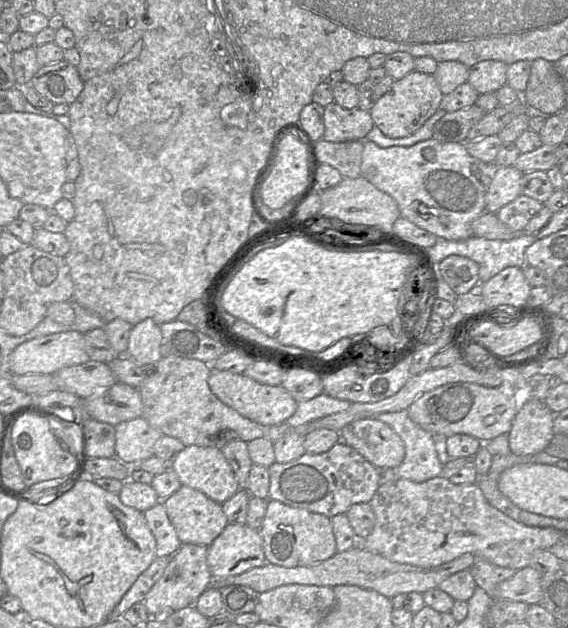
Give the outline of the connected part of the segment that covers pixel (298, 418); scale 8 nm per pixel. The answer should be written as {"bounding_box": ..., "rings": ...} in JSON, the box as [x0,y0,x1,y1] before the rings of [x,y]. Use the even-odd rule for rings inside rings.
{"bounding_box":[281,393,351,427],"rings":[[[322,393],[310,400],[297,402],[296,412],[281,424],[290,427],[306,425],[319,418],[344,411],[351,404],[347,400],[336,399]]]}

